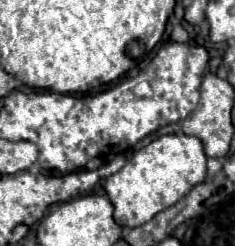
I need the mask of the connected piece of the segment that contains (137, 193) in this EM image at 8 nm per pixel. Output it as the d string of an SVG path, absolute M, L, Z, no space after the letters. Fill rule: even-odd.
M163 135L147 147L135 151L125 167L105 179L105 193L115 207L113 219L121 227L139 227L151 221L163 209L175 205L195 185L205 181L207 157L197 137L189 135Z

